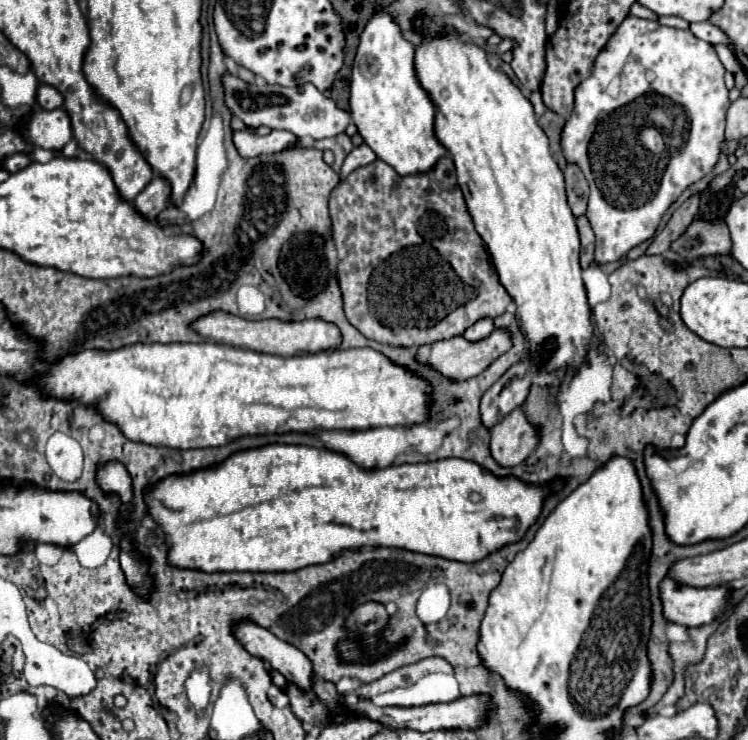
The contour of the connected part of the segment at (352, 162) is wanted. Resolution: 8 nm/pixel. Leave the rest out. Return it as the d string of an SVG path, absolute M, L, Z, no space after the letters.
M361 145L361 147L355 147L343 161L343 167L341 167L341 179L345 179L353 169L357 167L363 167L363 165L369 165L377 159L377 155L373 153L373 149L369 149L367 145Z

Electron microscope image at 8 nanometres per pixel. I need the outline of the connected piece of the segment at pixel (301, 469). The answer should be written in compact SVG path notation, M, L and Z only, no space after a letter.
M265 445L261 449L247 449L231 455L223 467L215 467L215 471L199 471L199 475L171 475L167 483L159 483L155 491L145 493L145 501L149 505L149 513L159 525L161 531L165 531L165 539L171 543L169 547L169 563L181 569L199 569L207 573L215 571L295 571L301 567L327 563L335 557L335 553L351 549L351 547L365 547L365 545L379 545L379 547L399 547L415 553L427 553L437 555L445 559L455 559L463 563L473 563L483 557L487 557L491 551L497 551L503 547L503 543L513 543L515 539L521 539L525 531L535 523L539 517L539 511L543 507L543 499L547 497L547 491L543 487L531 487L527 483L519 483L519 479L495 479L491 473L483 473L477 463L465 461L465 459L439 459L439 461L427 461L427 463L413 463L413 465L391 465L385 469L371 469L363 471L351 463L343 453L331 451L331 449L317 449L317 447L305 447L305 445Z

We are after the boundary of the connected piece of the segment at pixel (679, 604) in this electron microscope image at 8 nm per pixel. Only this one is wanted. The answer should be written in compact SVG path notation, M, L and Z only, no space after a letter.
M665 577L661 587L663 613L671 623L699 627L721 617L731 601L729 587L691 587Z

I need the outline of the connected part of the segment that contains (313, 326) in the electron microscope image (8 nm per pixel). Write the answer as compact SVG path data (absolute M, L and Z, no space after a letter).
M215 311L205 315L195 323L195 331L203 337L213 339L217 343L231 343L243 345L251 351L271 353L271 355L297 355L297 353L317 353L329 351L339 345L339 329L333 323L323 323L321 319L307 319L299 323L283 323L277 319L263 319L263 321L247 321L237 315L227 315L223 311Z

